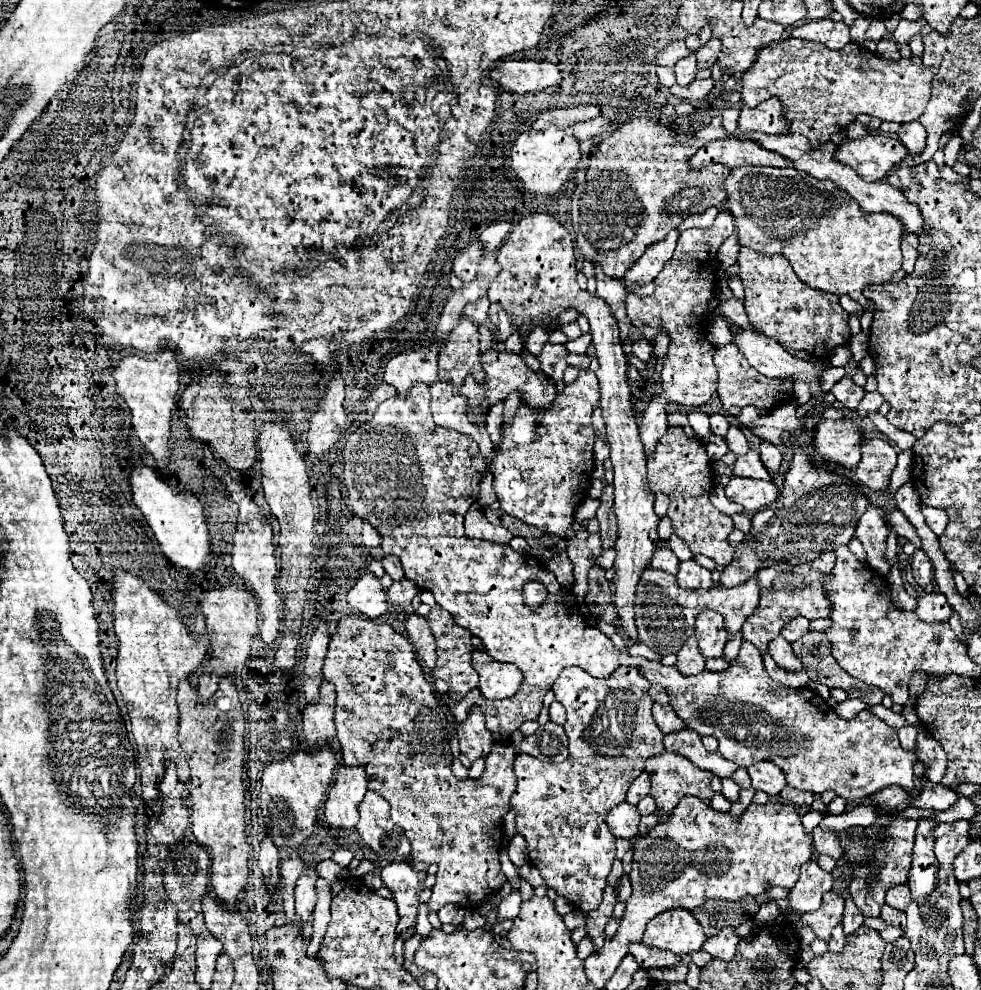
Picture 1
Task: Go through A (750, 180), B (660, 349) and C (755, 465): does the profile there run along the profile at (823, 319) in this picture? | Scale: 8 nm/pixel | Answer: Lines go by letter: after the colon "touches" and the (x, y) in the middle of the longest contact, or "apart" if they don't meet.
A: touches (792, 269)
B: apart
C: apart

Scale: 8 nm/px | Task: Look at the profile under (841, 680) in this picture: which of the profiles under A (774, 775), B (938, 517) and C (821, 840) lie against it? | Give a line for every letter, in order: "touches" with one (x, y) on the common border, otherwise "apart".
A: apart
B: apart
C: apart

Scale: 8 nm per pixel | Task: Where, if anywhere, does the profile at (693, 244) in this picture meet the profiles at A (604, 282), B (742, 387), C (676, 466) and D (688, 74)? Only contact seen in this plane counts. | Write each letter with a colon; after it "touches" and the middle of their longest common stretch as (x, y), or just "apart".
A: touches (626, 308)
B: touches (715, 368)
C: touches (659, 441)
D: apart

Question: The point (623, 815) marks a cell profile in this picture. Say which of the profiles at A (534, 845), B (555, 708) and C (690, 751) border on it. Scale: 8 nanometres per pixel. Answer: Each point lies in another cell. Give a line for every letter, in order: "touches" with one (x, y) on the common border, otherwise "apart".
A: touches (606, 821)
B: apart
C: apart

